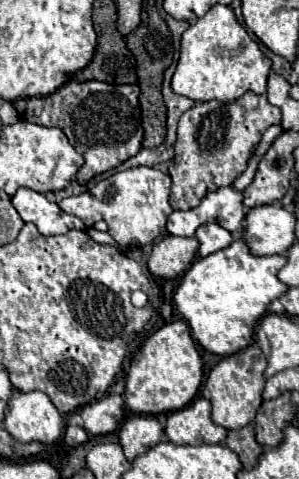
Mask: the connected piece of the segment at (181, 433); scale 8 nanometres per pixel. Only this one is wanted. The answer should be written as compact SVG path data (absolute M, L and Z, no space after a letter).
M198 396L186 408L176 410L166 420L166 436L174 444L220 444L228 430L214 424L212 404Z

